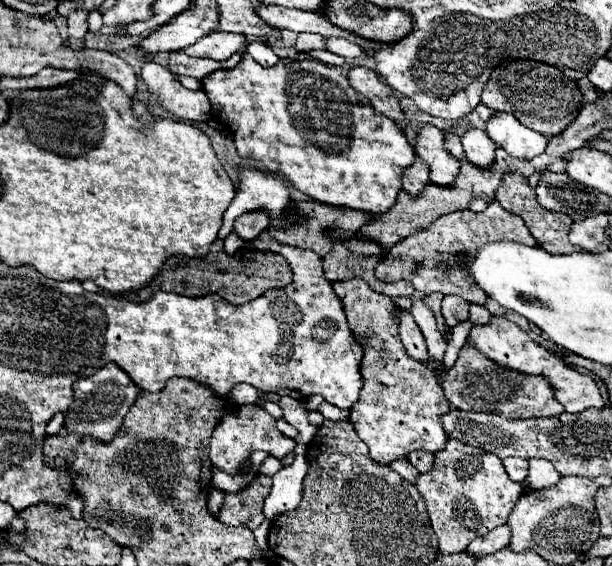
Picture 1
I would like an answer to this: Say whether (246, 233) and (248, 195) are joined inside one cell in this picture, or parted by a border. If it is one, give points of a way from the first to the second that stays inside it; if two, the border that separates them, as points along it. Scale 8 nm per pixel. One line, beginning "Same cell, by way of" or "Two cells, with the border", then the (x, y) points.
Two cells, with the border (233, 229), (235, 220), (239, 216), (241, 216), (241, 214), (257, 210), (267, 211), (269, 213), (270, 227)

